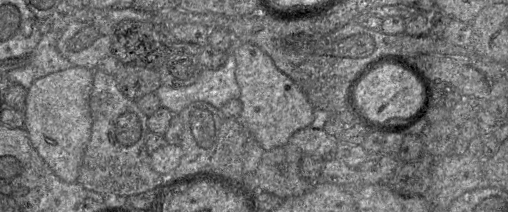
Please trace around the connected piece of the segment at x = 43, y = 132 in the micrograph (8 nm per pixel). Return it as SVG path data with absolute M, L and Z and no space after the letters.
M71 68L37 79L27 90L24 129L40 157L61 180L77 182L85 149L91 136L92 117L89 106L93 71Z

